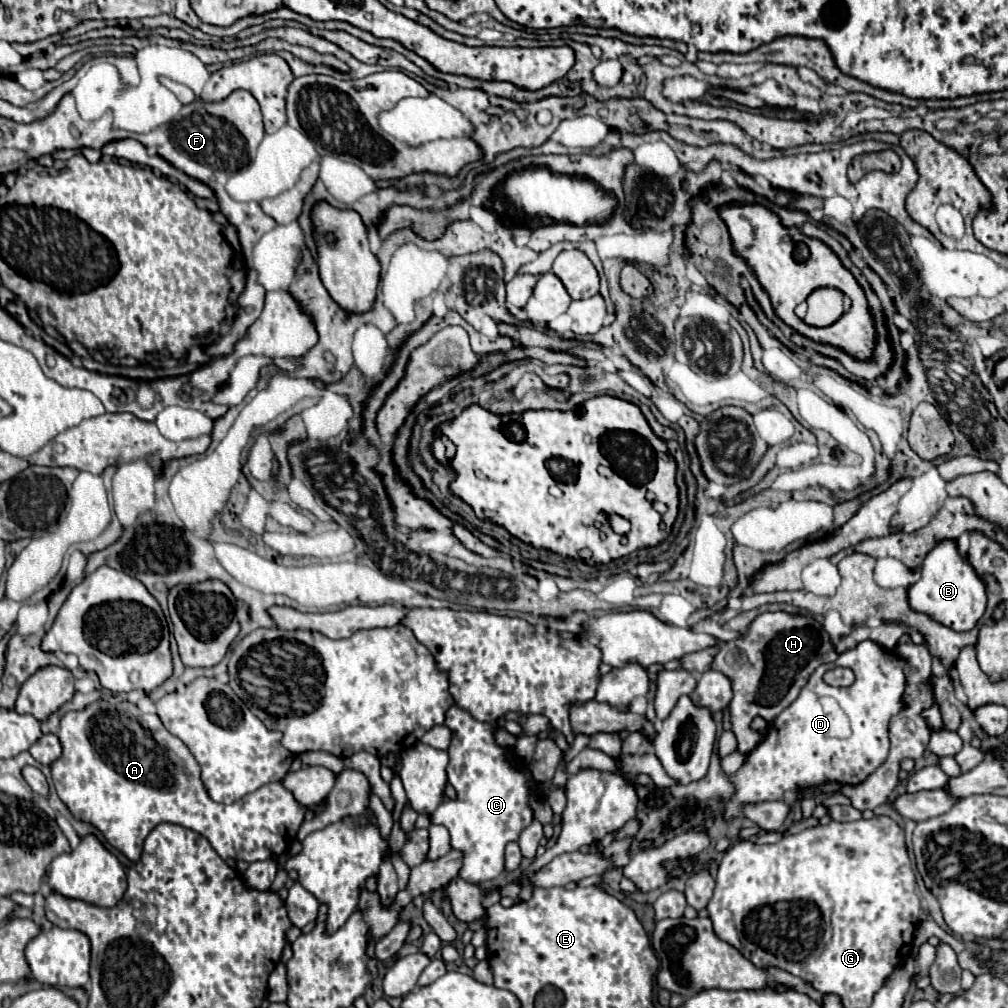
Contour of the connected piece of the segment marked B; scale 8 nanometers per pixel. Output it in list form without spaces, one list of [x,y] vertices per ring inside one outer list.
[[[941,541],[923,561],[921,579],[909,587],[909,605],[913,611],[931,617],[933,621],[965,633],[971,631],[987,609],[985,585],[973,571],[973,567],[961,559],[953,541]]]

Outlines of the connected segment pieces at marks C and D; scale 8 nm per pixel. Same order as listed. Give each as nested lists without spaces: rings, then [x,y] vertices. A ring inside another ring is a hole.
[[[455,705],[449,707],[443,725],[455,733],[447,749],[447,779],[457,791],[457,801],[441,803],[431,815],[431,823],[449,829],[451,849],[463,855],[459,873],[463,881],[491,881],[503,871],[505,845],[517,841],[521,831],[533,821],[531,795],[541,797],[537,791],[539,783],[523,765],[517,765],[511,749],[497,745],[495,725],[481,723]]]
[[[863,641],[855,649],[845,651],[837,657],[837,661],[821,665],[801,689],[799,697],[789,705],[771,725],[769,733],[763,743],[759,743],[749,755],[745,765],[731,775],[737,793],[731,801],[725,801],[725,817],[739,817],[741,805],[745,803],[759,803],[759,801],[777,801],[783,799],[785,791],[797,791],[807,785],[821,785],[825,781],[837,781],[841,785],[857,785],[867,775],[871,775],[889,753],[889,737],[887,737],[887,723],[893,715],[901,711],[901,695],[905,689],[905,675],[903,675],[903,661],[901,657],[887,653],[881,645],[873,641]],[[835,667],[851,667],[855,673],[855,681],[849,687],[831,687],[823,681],[823,675]]]

